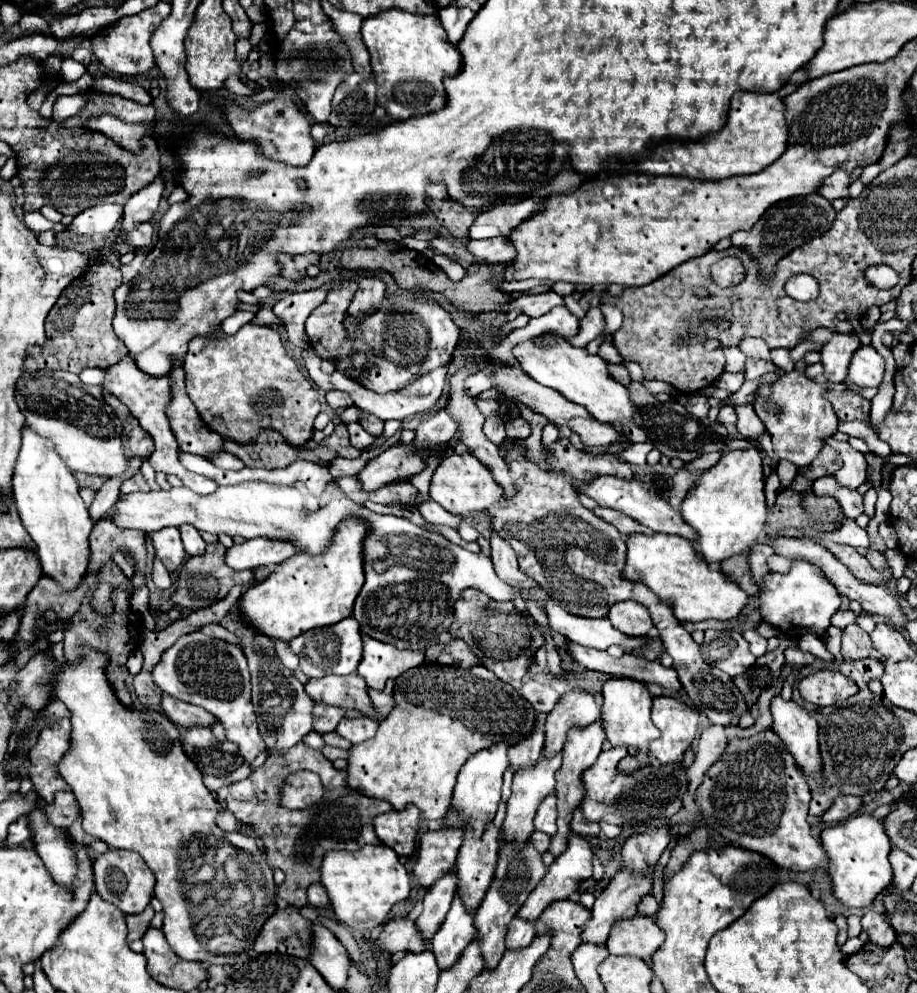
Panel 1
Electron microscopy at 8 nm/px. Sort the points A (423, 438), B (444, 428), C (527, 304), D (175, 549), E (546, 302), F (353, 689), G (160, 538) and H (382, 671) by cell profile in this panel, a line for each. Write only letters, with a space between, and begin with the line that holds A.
A B
C E
D G
F
H

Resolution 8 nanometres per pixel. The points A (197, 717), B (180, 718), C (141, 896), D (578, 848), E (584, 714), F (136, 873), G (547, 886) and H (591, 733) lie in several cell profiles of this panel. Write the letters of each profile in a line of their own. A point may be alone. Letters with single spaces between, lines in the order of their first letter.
A B
C F
D G
E
H

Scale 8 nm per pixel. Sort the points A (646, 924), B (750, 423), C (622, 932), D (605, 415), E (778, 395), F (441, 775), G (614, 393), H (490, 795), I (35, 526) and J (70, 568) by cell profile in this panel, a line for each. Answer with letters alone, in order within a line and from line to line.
A C
B
D G
E
F
H
I J

